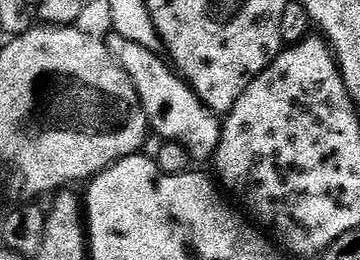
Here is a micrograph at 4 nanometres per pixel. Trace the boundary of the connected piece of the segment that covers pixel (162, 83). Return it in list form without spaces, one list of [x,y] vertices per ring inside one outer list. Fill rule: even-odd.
[[[109,33],[106,41],[112,59],[127,72],[138,92],[138,100],[144,109],[151,133],[155,137],[157,134],[164,142],[173,142],[186,148],[193,163],[199,164],[207,158],[208,161],[215,159],[216,150],[220,147],[222,122],[192,91],[192,87],[174,72],[173,67],[157,51],[130,44],[130,40],[122,40],[122,36],[114,33]]]

